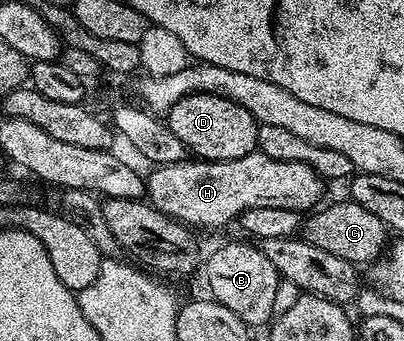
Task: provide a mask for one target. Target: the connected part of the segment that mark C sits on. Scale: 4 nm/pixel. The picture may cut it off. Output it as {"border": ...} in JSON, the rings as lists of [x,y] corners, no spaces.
{"border":[[[343,197],[339,203],[330,203],[324,207],[305,216],[300,228],[301,238],[353,265],[369,265],[381,259],[382,252],[388,246],[388,228],[384,221],[380,221],[380,217],[368,213],[364,205],[356,205],[349,197]]]}

